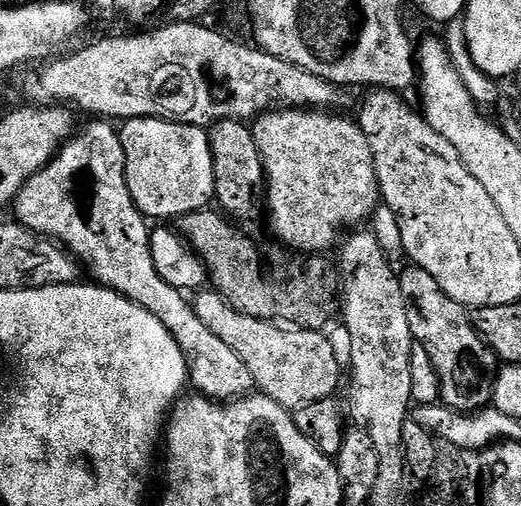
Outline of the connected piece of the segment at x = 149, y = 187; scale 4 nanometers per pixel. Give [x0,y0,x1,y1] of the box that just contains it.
[118,118,216,220]

